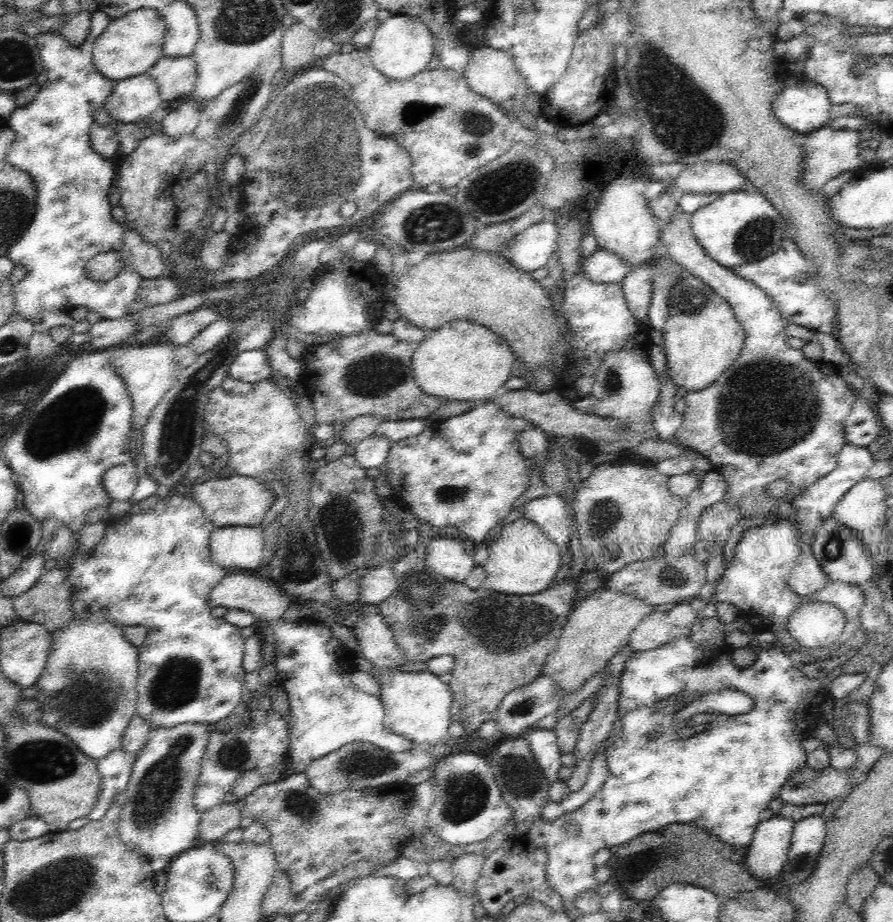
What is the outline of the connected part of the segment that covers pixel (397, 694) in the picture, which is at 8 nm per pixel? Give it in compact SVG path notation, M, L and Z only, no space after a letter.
M402 669L383 670L383 673L376 677L385 712L383 723L390 732L399 734L418 746L452 742L449 726L452 722L453 696L448 685L439 677L430 671L416 672Z

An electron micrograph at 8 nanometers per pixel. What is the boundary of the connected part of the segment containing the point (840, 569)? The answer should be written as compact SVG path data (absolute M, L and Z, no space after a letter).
M832 516L818 523L813 534L812 553L814 559L818 560L822 571L830 578L830 581L860 586L873 578L876 569L875 560L850 528L840 524Z

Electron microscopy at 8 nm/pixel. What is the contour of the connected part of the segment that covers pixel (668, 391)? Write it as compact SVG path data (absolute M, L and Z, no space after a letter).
M664 374L659 377L660 392L653 408L653 427L663 441L673 440L682 424L682 414L674 409L674 395L678 387Z

